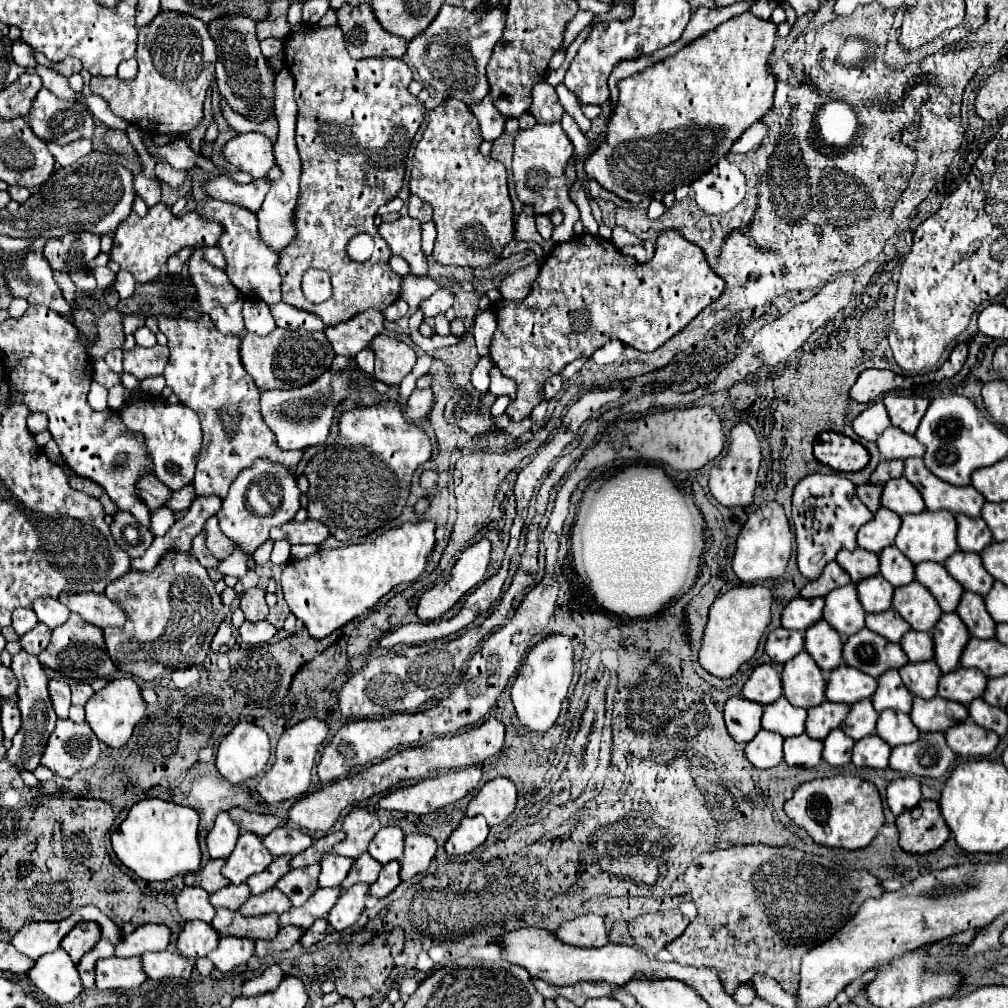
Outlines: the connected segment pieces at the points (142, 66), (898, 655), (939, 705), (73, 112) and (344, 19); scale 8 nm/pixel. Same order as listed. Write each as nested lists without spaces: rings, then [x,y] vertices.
[[[159,11],[151,23],[139,29],[139,73],[133,81],[115,77],[91,77],[91,93],[103,97],[111,111],[149,135],[187,135],[203,119],[207,89],[215,83],[217,45],[207,23],[179,11]]]
[[[867,627],[845,641],[843,659],[847,665],[871,677],[879,677],[885,671],[899,669],[905,663],[909,663],[901,645],[883,639],[881,635],[869,631]]]
[[[915,697],[913,701],[911,719],[921,733],[945,733],[949,727],[967,721],[967,717],[967,707],[955,701],[947,701],[941,697],[933,697],[927,701]]]
[[[41,87],[29,109],[29,125],[43,141],[67,145],[81,137],[91,137],[95,119],[79,101],[57,99],[51,91]]]
[[[345,3],[339,11],[339,25],[345,33],[347,51],[353,59],[365,57],[403,57],[407,53],[405,39],[385,31],[377,23],[371,5]]]

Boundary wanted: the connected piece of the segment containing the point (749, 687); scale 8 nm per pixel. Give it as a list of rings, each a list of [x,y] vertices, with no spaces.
[[[759,665],[749,681],[745,683],[741,695],[749,701],[757,701],[761,705],[775,703],[783,695],[783,683],[781,675],[773,669],[773,665]]]

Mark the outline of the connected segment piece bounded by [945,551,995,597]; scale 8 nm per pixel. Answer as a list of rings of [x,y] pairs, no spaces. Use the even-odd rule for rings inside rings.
[[[957,551],[957,555],[951,555],[949,561],[945,561],[945,569],[965,587],[965,591],[973,591],[981,597],[985,597],[995,583],[977,553]]]

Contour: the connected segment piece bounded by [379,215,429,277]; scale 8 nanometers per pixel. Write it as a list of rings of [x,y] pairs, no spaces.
[[[405,215],[393,223],[381,223],[379,235],[393,255],[399,255],[409,263],[409,273],[413,277],[427,277],[427,257],[421,249],[421,223],[417,219]]]

